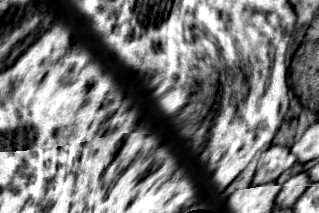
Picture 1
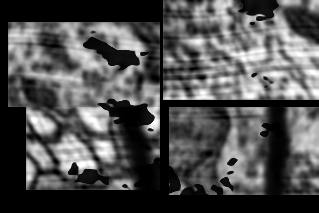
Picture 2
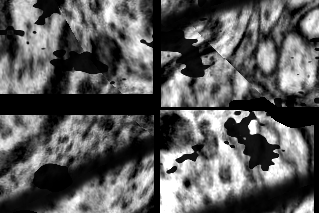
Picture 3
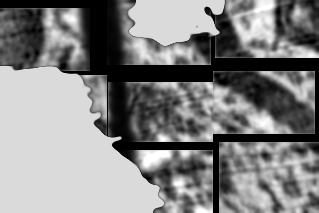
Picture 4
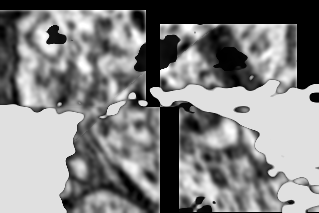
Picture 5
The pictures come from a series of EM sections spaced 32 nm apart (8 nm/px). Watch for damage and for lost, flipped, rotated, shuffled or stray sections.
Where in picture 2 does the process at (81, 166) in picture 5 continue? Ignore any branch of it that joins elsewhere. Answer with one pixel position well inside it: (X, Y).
(106, 152)

